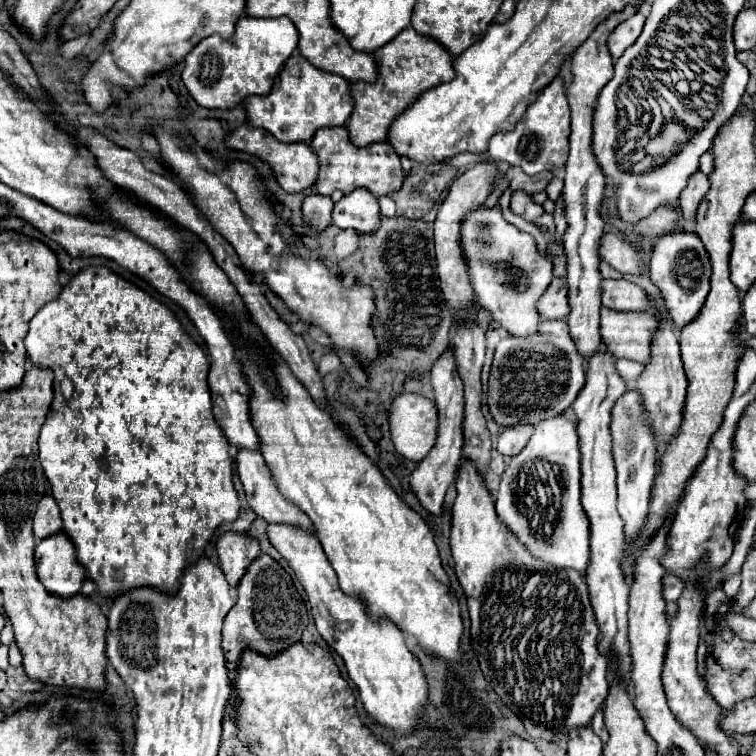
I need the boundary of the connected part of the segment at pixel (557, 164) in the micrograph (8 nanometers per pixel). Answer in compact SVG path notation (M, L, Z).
M556 76L546 88L536 92L536 100L528 104L524 116L516 122L512 130L506 132L500 130L490 138L488 150L484 154L490 160L518 166L530 176L544 170L554 172L562 168L564 158L568 158L568 130L570 130L570 106L564 94L564 78Z

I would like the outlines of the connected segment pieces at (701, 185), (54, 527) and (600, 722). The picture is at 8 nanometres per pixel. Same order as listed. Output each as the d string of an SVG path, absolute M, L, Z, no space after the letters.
M696 172L692 174L688 186L684 188L684 194L680 196L680 212L686 220L694 220L696 218L696 210L700 200L704 198L704 194L708 192L710 184L708 184L708 176Z
M48 494L38 502L38 510L34 514L34 536L38 540L56 534L62 528L62 518L56 500Z
M602 708L594 714L594 718L592 718L592 730L594 730L594 734L602 740L602 742L606 742L608 740L608 730L606 730L606 726L604 726L604 712L602 712Z

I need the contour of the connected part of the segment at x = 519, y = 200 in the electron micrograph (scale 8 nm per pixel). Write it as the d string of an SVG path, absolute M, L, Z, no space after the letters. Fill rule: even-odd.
M516 190L512 194L512 200L510 200L510 210L518 216L522 216L524 220L528 222L534 222L538 216L542 216L542 206L536 204L528 194L524 194L522 190Z

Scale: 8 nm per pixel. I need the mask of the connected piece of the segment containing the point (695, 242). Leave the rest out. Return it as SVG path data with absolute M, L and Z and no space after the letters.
M674 232L662 236L652 250L650 256L650 278L662 290L666 306L670 310L670 318L676 322L676 328L686 326L704 304L704 298L710 290L710 256L702 244L702 240L692 232Z

